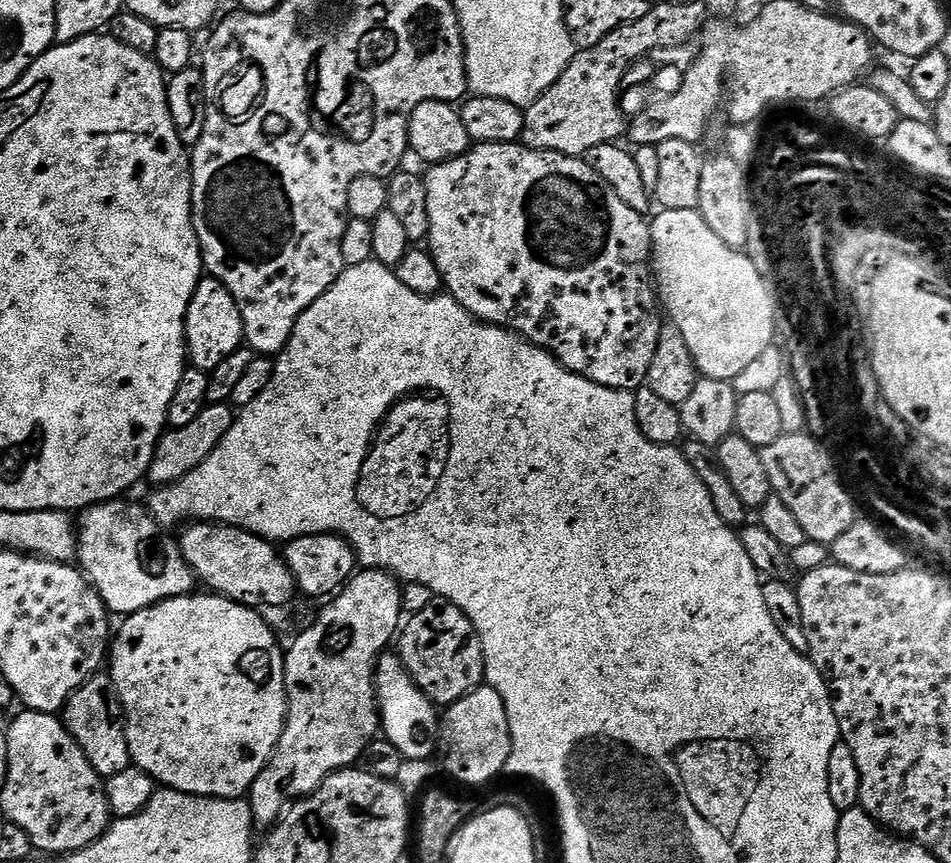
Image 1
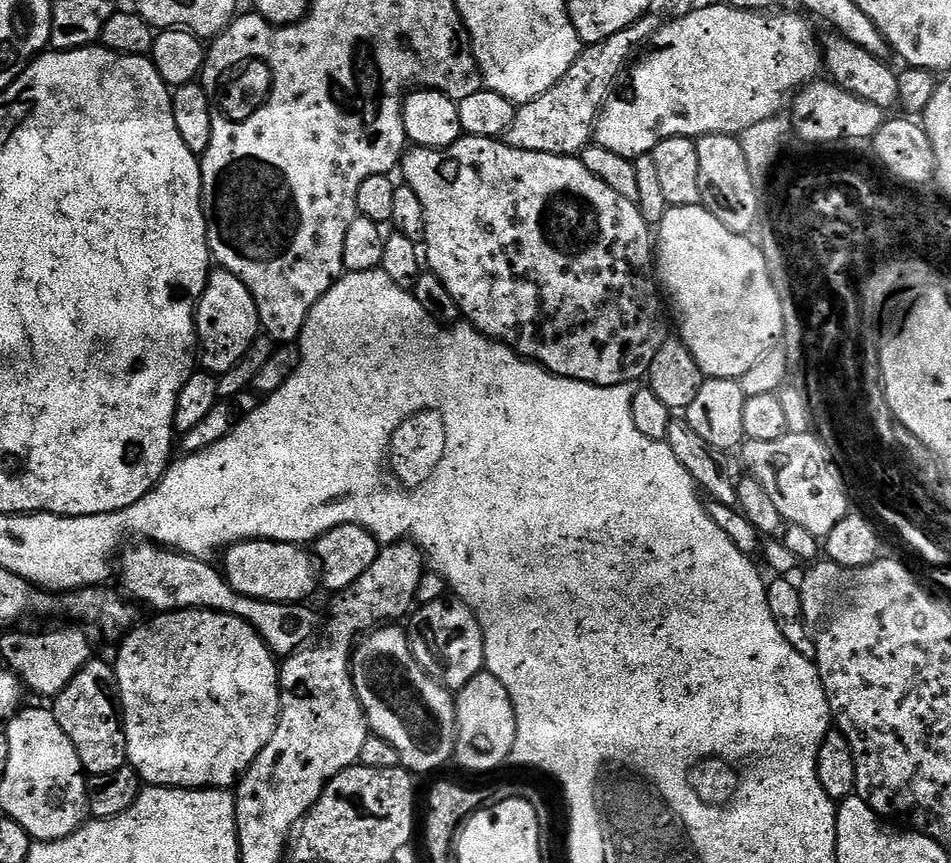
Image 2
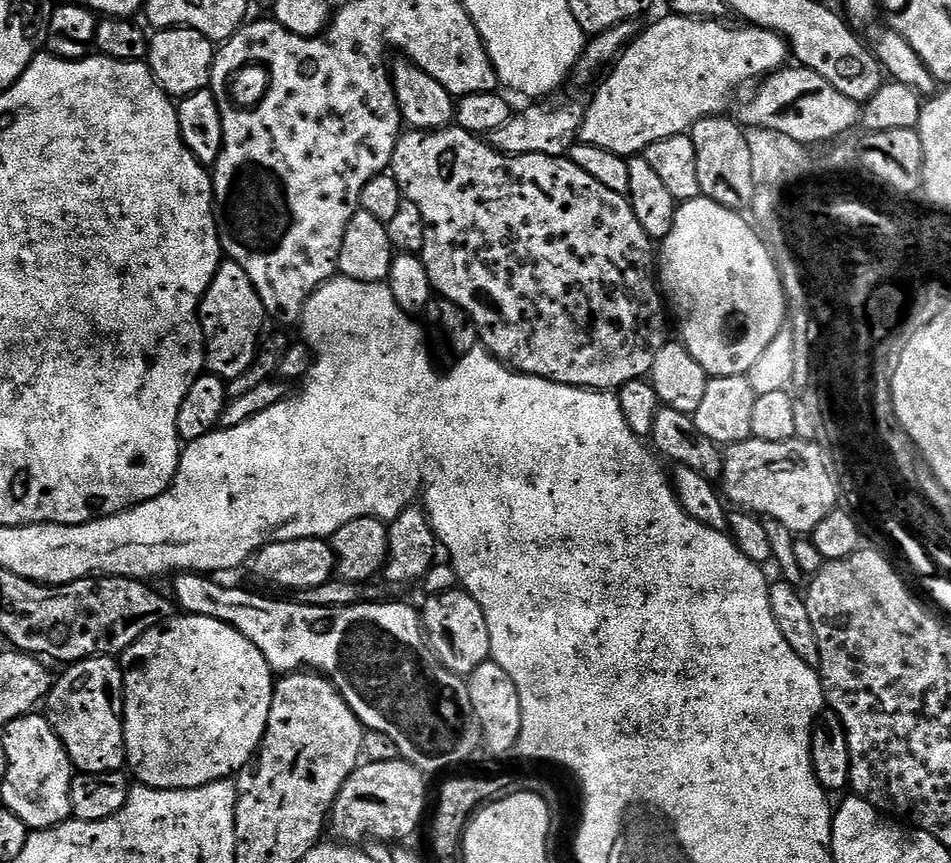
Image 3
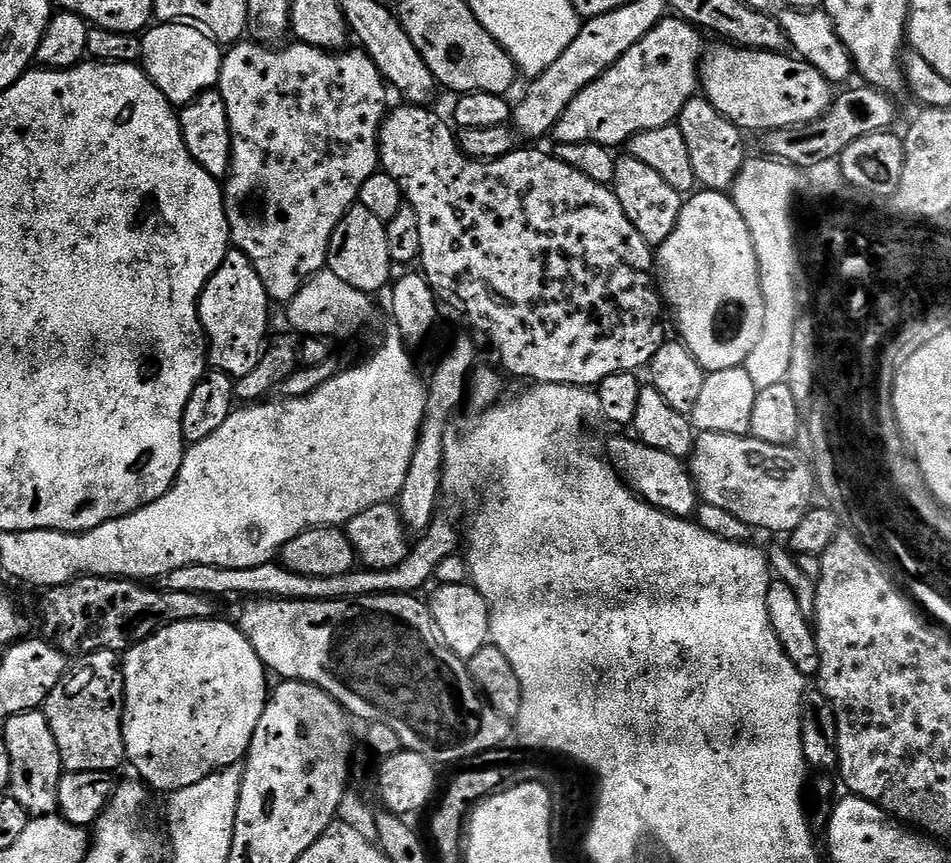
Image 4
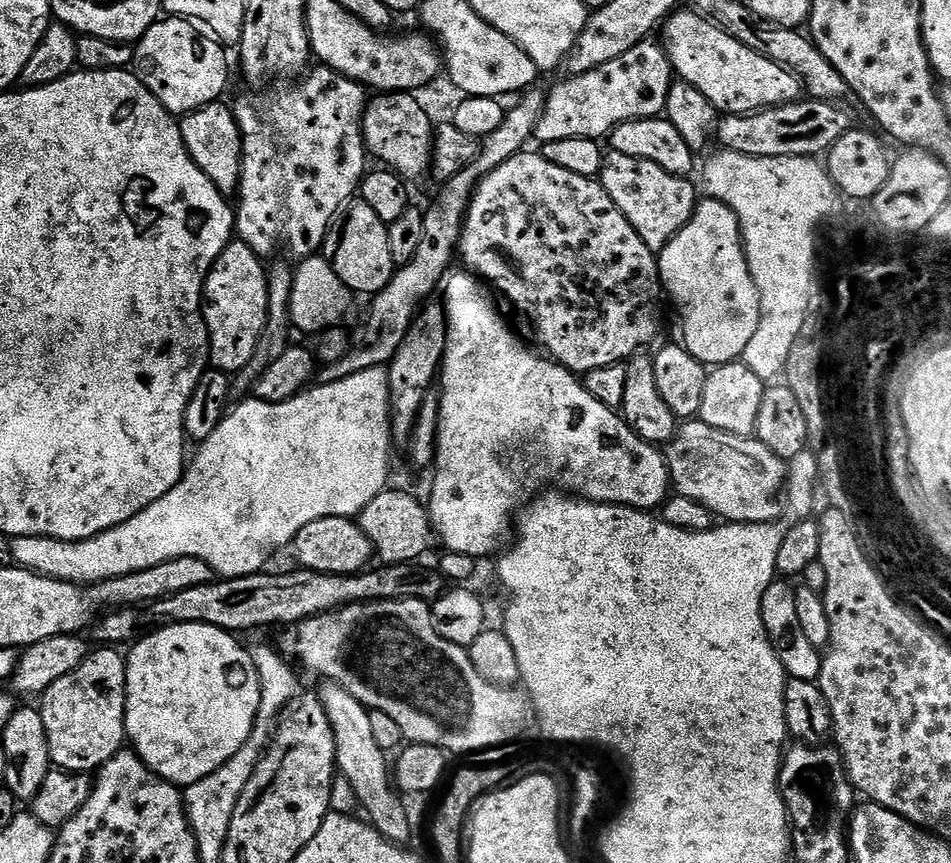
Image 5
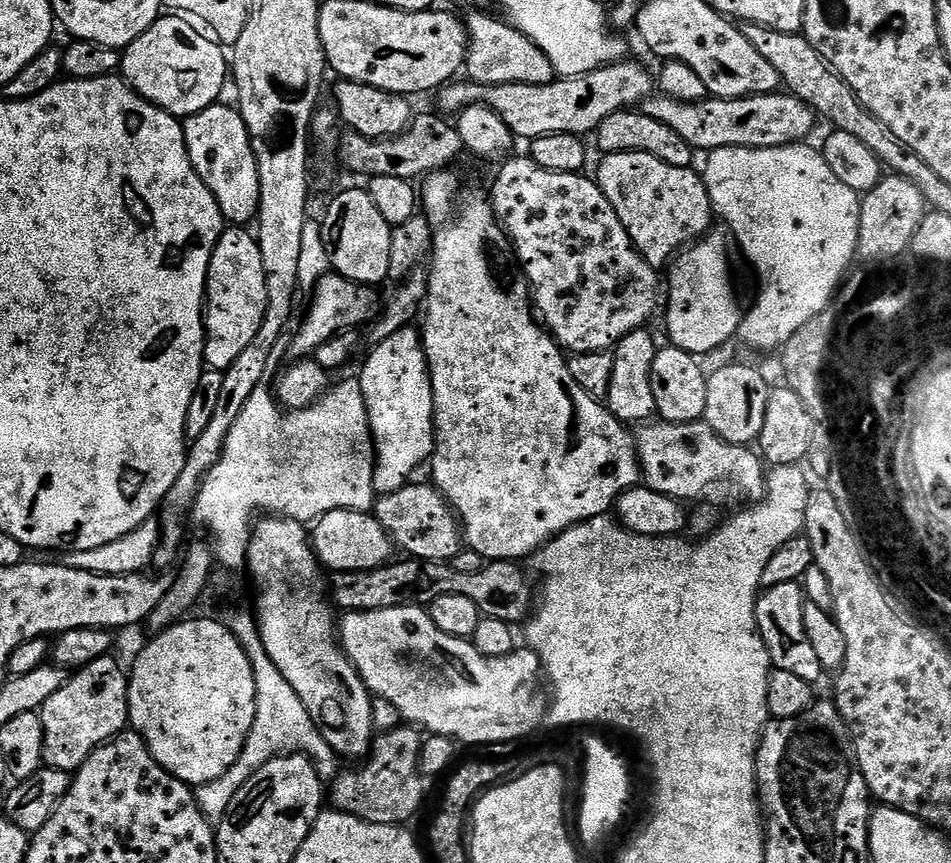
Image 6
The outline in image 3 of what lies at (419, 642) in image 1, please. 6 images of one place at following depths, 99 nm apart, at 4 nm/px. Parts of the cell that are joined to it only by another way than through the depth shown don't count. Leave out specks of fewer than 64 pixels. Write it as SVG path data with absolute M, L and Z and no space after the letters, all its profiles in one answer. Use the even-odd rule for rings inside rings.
M459 587L437 596L428 596L425 601L422 623L428 647L447 672L466 678L492 655L490 630L486 626L486 614L482 614L482 606L478 606L471 594Z

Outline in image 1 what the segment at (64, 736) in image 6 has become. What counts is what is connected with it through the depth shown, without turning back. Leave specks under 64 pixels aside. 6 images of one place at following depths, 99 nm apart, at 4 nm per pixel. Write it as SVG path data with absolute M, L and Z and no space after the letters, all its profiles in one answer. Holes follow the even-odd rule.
M97 674L89 677L64 705L62 719L74 742L78 742L78 746L86 754L90 766L94 766L94 770L102 778L122 774L122 770L126 770L132 764L132 755L128 749L128 730L124 727L124 708L120 705L120 695L116 693L111 675Z

